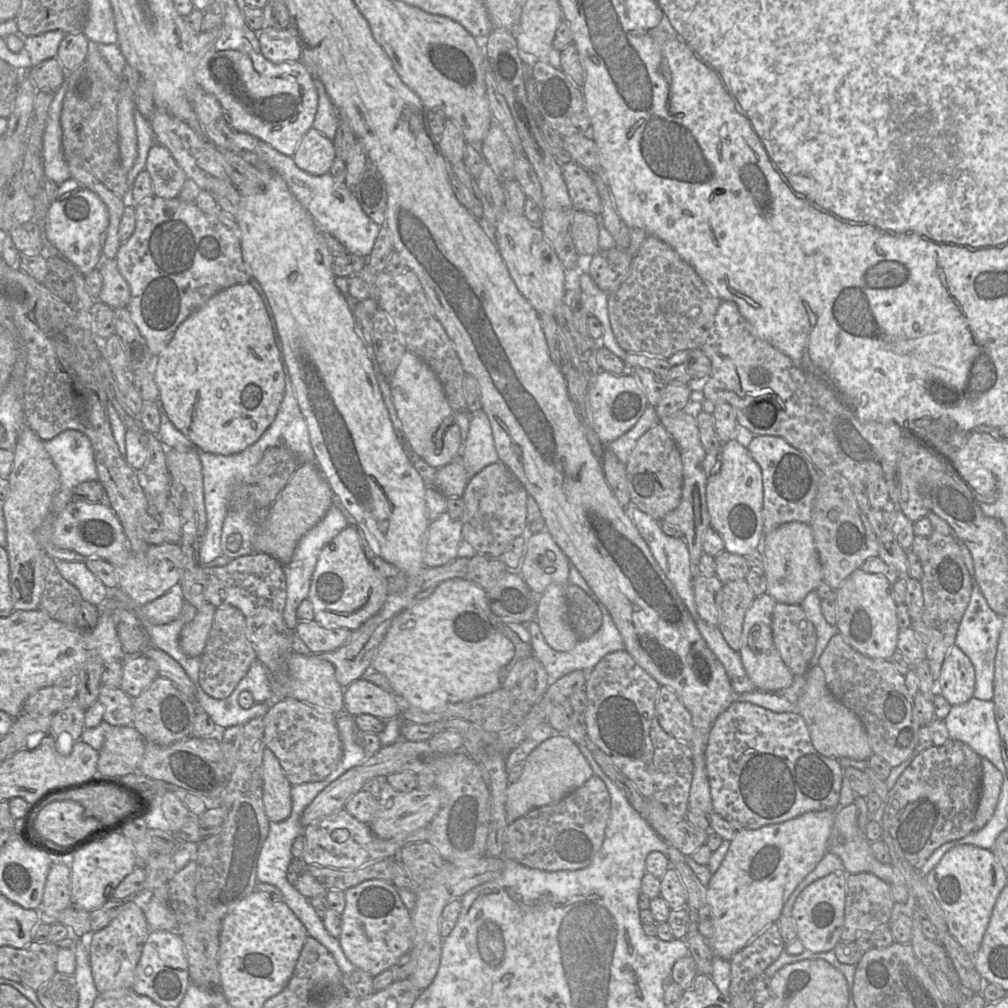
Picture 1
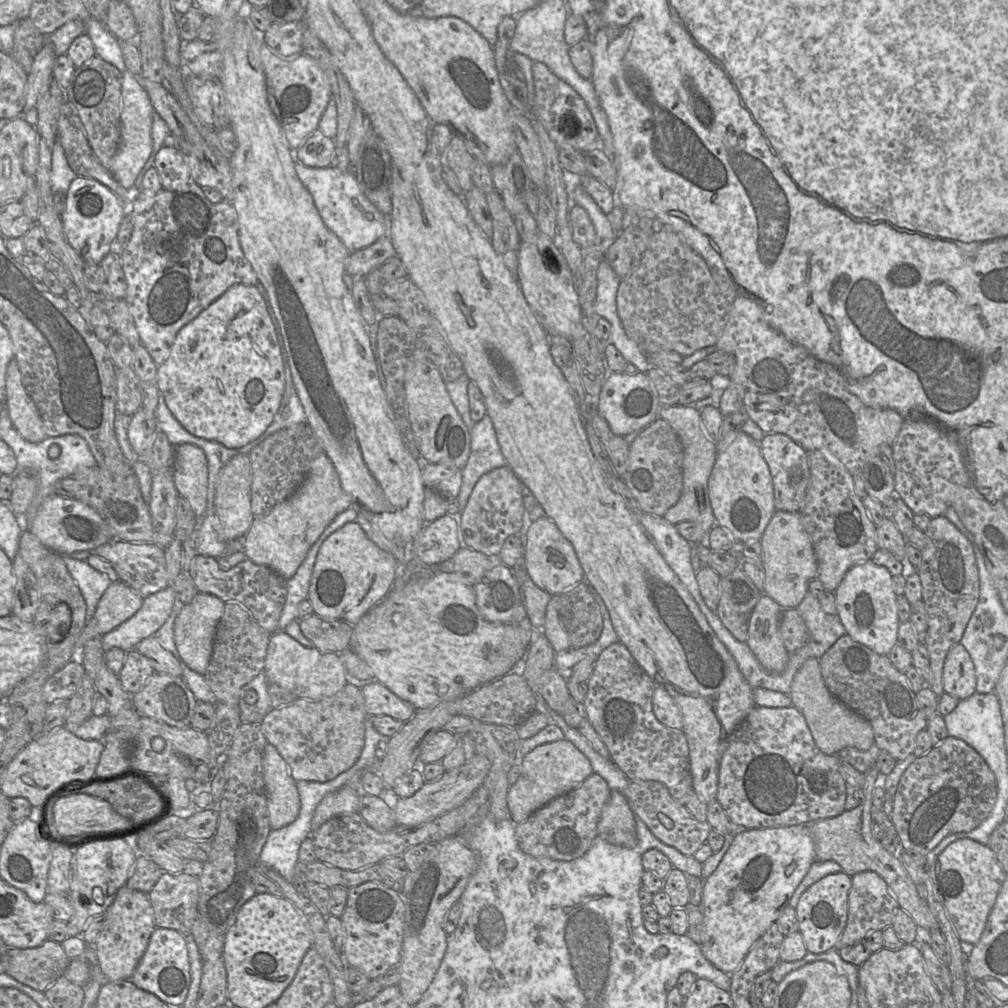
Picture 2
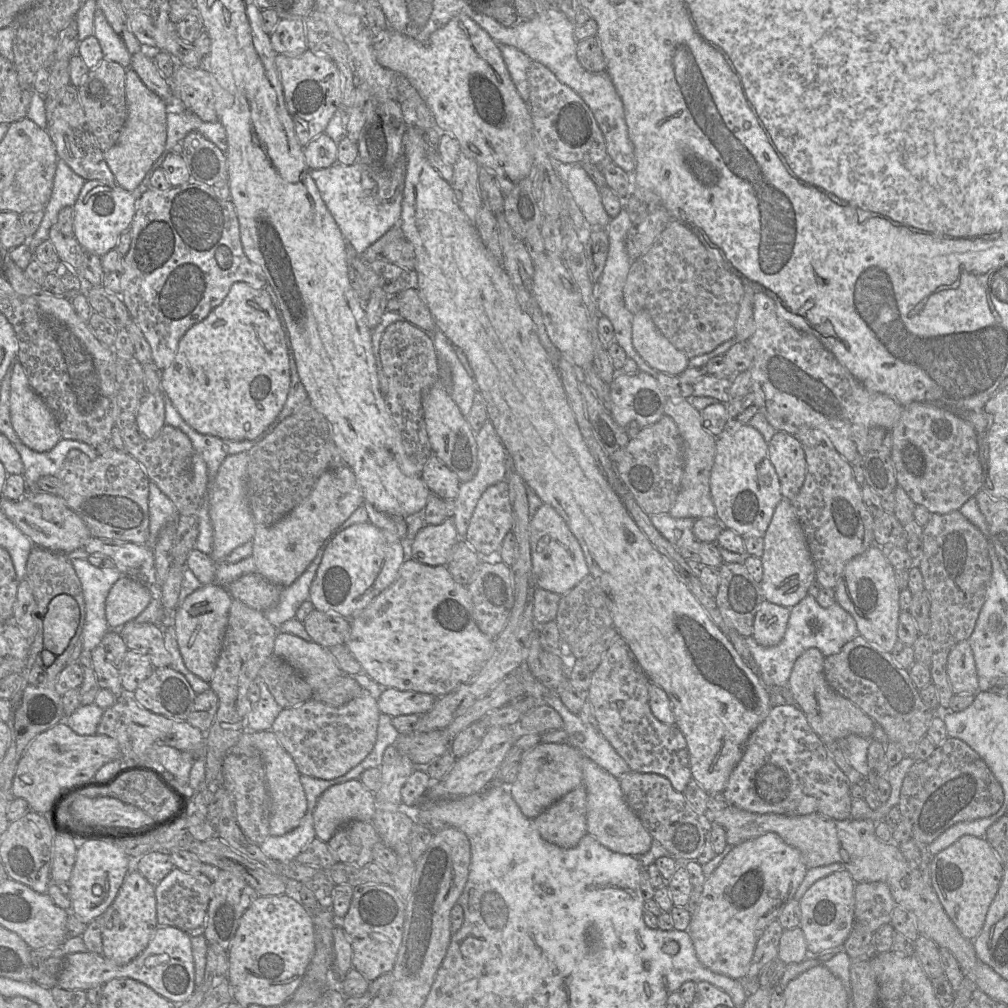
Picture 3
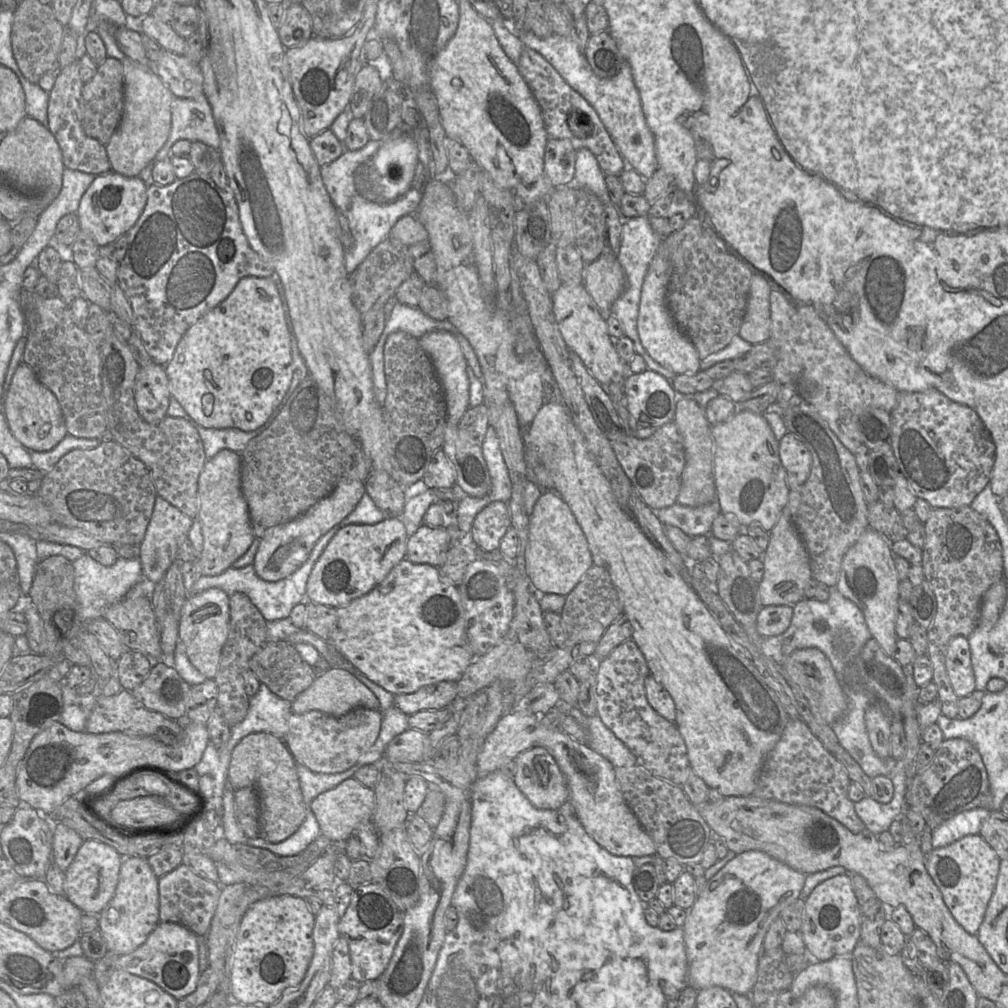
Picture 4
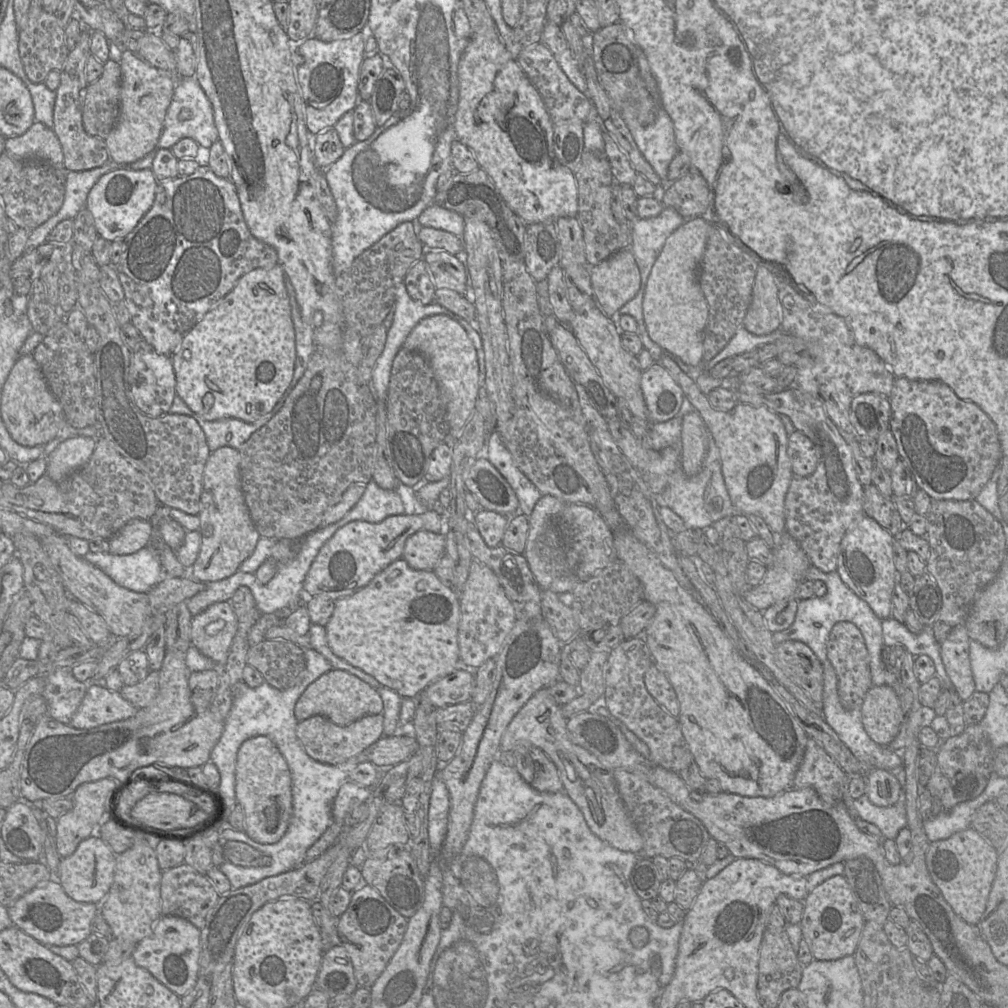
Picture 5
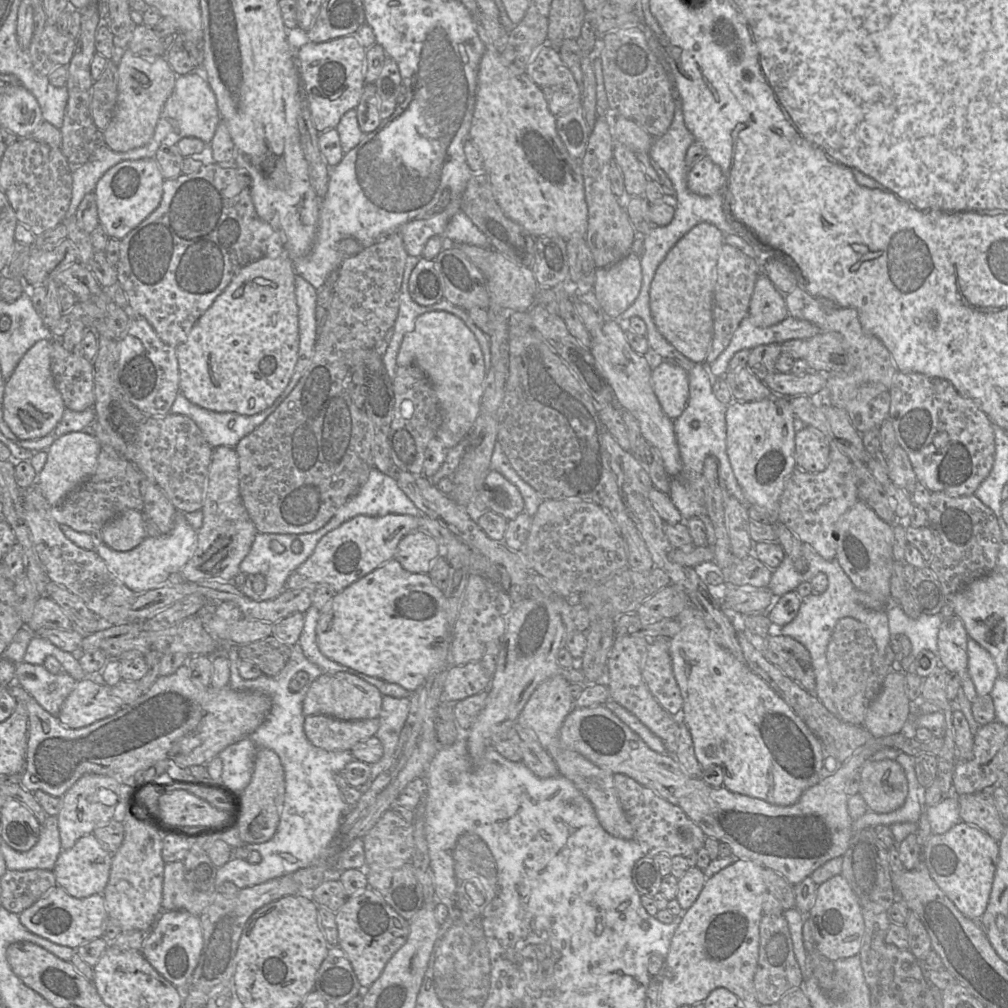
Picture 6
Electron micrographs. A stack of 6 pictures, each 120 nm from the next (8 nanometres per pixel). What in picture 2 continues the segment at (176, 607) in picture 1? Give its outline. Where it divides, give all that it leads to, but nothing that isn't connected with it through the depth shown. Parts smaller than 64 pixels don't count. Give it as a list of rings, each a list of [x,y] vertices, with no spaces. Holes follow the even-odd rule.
[[[172,586],[144,598],[141,607],[132,617],[112,631],[101,636],[101,643],[104,652],[114,647],[120,648],[125,652],[133,650],[141,640],[154,635],[170,616],[174,599],[175,593]]]

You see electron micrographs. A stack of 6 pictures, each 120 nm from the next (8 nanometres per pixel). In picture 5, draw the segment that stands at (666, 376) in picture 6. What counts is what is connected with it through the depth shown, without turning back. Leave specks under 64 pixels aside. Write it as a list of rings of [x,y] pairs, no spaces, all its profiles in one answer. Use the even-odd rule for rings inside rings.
[[[654,362],[642,372],[641,389],[650,423],[665,422],[678,414],[684,400],[683,391],[660,363]]]

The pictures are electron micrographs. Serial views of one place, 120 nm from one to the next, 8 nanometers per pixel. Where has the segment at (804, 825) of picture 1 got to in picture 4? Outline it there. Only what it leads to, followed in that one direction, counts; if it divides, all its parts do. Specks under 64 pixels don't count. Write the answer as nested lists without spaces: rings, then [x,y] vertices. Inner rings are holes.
[[[745,851],[731,859],[706,882],[702,893],[688,911],[683,926],[688,957],[688,985],[697,991],[719,986],[731,993],[750,995],[757,980],[765,934],[774,919],[780,917],[782,910],[800,898],[805,879],[804,873],[761,851]]]

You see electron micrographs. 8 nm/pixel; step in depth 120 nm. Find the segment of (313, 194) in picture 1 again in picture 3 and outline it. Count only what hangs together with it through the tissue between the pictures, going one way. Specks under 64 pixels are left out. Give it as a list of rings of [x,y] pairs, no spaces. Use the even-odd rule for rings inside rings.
[[[406,159],[402,164],[383,171],[357,161],[351,165],[335,163],[327,168],[311,169],[310,175],[345,240],[359,254],[400,221]]]

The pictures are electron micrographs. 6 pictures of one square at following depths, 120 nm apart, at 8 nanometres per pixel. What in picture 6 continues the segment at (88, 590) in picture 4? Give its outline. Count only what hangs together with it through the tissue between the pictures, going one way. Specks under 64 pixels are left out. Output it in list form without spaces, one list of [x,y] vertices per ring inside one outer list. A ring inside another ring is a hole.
[[[177,511],[171,532],[158,537],[146,536],[137,547],[130,551],[116,551],[102,544],[96,548],[96,553],[127,588],[141,594],[167,584],[172,573],[182,570],[197,548],[197,537],[198,532],[188,523],[184,512]]]

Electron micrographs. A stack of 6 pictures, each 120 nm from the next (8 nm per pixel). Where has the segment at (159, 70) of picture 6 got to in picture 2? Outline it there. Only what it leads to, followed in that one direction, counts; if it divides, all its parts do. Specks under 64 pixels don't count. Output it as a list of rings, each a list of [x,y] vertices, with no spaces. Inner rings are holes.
[[[125,70],[121,84],[121,141],[112,162],[110,172],[125,189],[134,186],[135,180],[152,152],[152,118],[154,109],[147,91],[139,82],[139,77]]]

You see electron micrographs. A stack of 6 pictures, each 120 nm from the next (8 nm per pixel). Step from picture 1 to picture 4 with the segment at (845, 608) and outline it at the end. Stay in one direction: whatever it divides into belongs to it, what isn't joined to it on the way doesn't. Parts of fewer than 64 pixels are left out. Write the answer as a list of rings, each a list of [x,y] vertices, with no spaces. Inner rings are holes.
[[[869,528],[844,555],[836,584],[839,592],[860,608],[872,638],[891,657],[898,639],[895,622],[900,599],[899,582],[891,543]]]

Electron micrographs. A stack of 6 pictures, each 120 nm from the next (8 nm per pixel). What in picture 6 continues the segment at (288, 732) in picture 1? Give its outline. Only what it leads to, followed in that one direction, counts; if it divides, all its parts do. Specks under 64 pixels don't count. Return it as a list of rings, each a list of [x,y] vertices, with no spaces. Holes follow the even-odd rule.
[[[310,715],[304,720],[304,733],[310,743],[326,751],[349,751],[352,747],[375,736],[379,717],[343,721],[327,715]]]

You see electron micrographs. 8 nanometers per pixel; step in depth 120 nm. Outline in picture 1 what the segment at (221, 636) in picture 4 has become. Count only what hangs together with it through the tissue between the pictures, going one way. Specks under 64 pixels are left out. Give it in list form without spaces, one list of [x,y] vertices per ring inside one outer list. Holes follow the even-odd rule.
[[[207,602],[181,630],[179,644],[189,657],[200,657],[205,649],[217,607]]]

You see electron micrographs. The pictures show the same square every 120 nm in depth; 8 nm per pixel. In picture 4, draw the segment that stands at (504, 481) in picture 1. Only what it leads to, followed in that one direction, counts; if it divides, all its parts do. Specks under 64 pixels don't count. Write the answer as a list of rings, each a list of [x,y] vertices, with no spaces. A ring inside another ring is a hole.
[[[493,501],[476,515],[472,524],[472,539],[480,550],[497,551],[502,537],[510,526],[507,502]]]

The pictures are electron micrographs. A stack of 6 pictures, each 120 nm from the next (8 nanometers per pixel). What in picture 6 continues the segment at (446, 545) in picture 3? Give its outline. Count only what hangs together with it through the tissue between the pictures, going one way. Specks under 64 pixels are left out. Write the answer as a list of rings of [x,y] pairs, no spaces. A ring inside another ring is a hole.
[[[415,530],[400,540],[395,559],[408,572],[429,574],[432,564],[441,554],[442,548],[432,535]]]

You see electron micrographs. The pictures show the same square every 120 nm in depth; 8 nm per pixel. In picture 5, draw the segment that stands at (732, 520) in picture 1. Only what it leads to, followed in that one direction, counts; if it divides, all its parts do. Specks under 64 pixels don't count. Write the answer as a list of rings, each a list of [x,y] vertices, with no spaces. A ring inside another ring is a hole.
[[[667,355],[656,362],[667,369],[681,387],[685,399],[702,418],[719,449],[722,474],[732,504],[744,515],[755,514],[764,519],[772,532],[786,531],[784,501],[793,477],[787,454],[788,434],[779,414],[767,407],[737,403],[729,411],[713,409],[708,398],[679,365]]]

